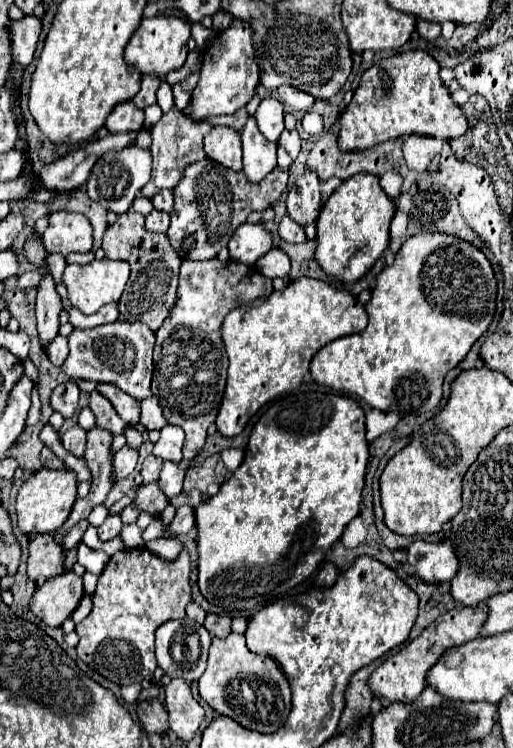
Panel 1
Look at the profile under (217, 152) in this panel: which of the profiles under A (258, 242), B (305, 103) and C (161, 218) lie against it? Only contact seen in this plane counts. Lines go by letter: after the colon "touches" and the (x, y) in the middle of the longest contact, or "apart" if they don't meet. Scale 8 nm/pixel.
A: apart
B: apart
C: apart

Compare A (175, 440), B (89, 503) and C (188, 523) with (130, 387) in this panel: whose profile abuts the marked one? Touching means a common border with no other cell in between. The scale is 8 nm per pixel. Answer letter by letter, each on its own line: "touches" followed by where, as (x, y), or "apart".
A: apart
B: apart
C: apart

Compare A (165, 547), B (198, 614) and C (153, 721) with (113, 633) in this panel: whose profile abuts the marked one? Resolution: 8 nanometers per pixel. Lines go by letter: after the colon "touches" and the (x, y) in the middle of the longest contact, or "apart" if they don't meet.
A: touches (162, 558)
B: touches (185, 607)
C: apart

